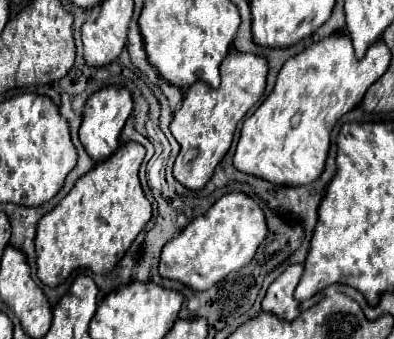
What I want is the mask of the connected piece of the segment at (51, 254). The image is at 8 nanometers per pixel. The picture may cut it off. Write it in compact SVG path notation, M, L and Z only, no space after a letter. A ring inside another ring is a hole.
M139 142L121 144L111 158L95 164L89 174L81 176L73 190L39 220L35 252L37 278L43 284L59 286L77 268L107 274L125 256L151 218L151 202L145 198L139 182L139 166L143 158L145 148Z

